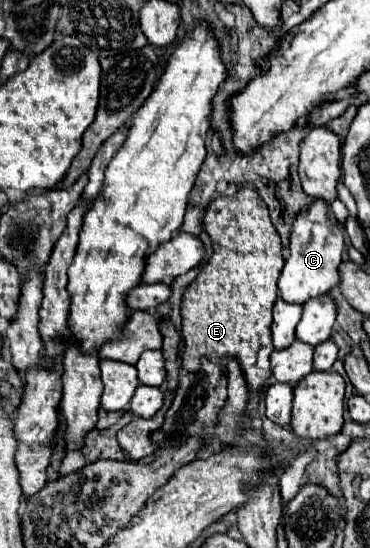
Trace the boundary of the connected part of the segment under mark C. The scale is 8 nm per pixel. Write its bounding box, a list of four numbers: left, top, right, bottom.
[278,200,346,304]

